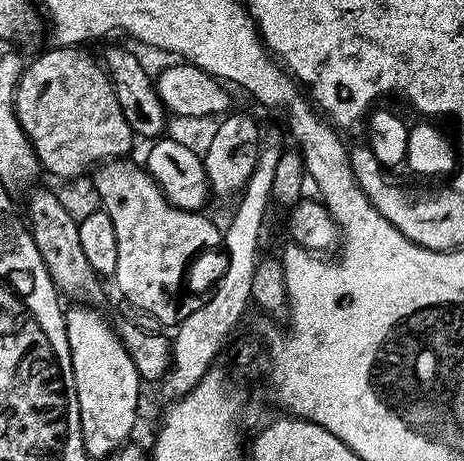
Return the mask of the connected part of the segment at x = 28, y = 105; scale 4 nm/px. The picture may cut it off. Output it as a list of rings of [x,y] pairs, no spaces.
[[[58,46],[41,54],[24,67],[17,86],[16,112],[23,132],[33,143],[40,165],[49,169],[57,180],[74,180],[88,175],[98,164],[104,164],[121,150],[123,119],[121,105],[104,65],[81,46]]]

